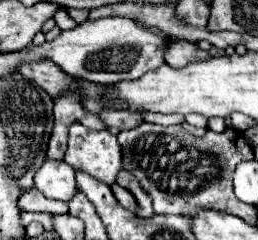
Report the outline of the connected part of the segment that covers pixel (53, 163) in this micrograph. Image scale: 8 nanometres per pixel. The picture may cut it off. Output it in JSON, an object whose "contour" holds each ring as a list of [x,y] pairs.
{"contour":[[[45,160],[35,172],[35,188],[41,190],[47,198],[67,202],[77,190],[75,170],[69,168],[69,164],[63,160]]]}

